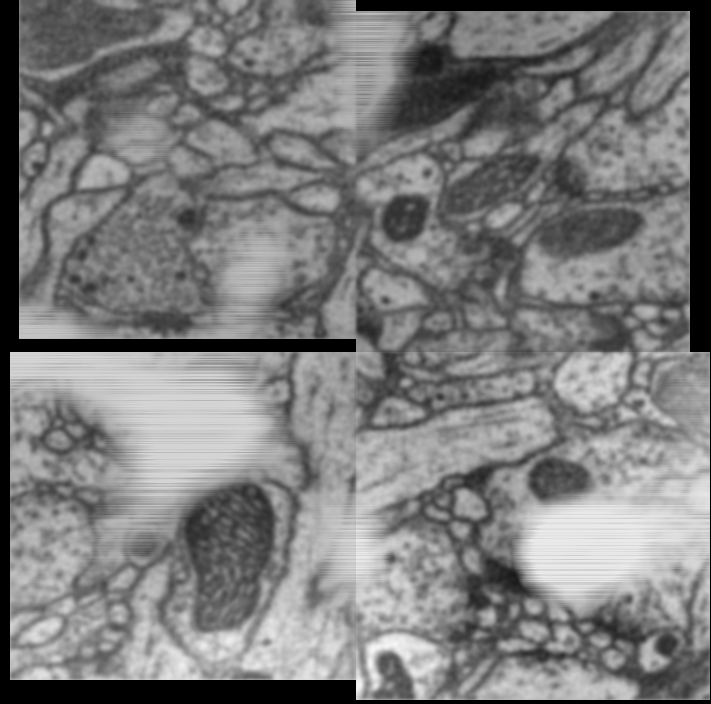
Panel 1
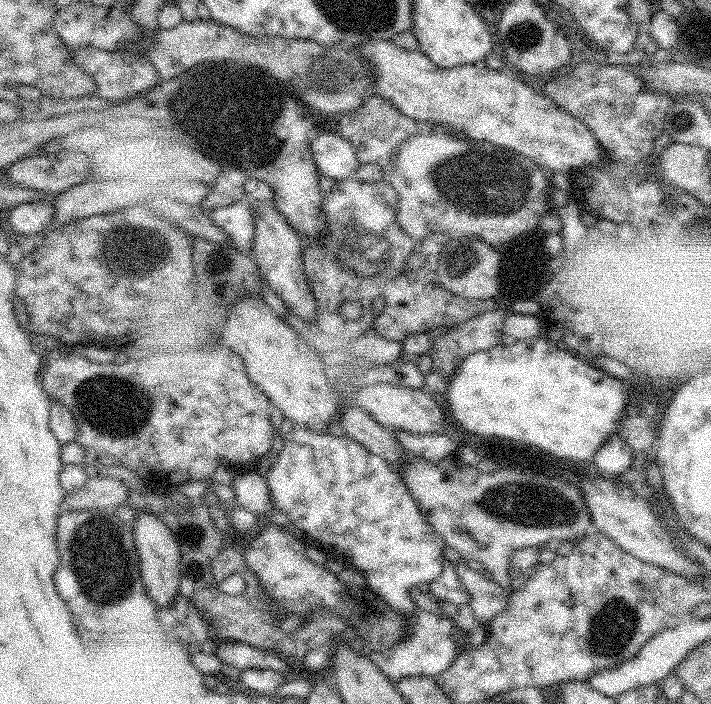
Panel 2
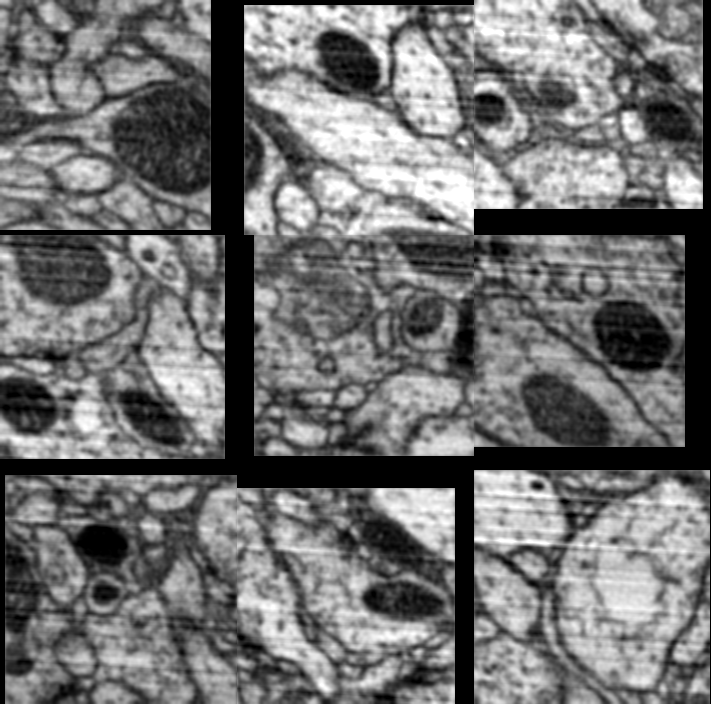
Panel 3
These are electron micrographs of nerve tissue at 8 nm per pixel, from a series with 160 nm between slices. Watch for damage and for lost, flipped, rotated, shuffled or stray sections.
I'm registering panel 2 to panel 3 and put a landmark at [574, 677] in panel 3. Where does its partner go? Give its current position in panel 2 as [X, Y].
[684, 576]

